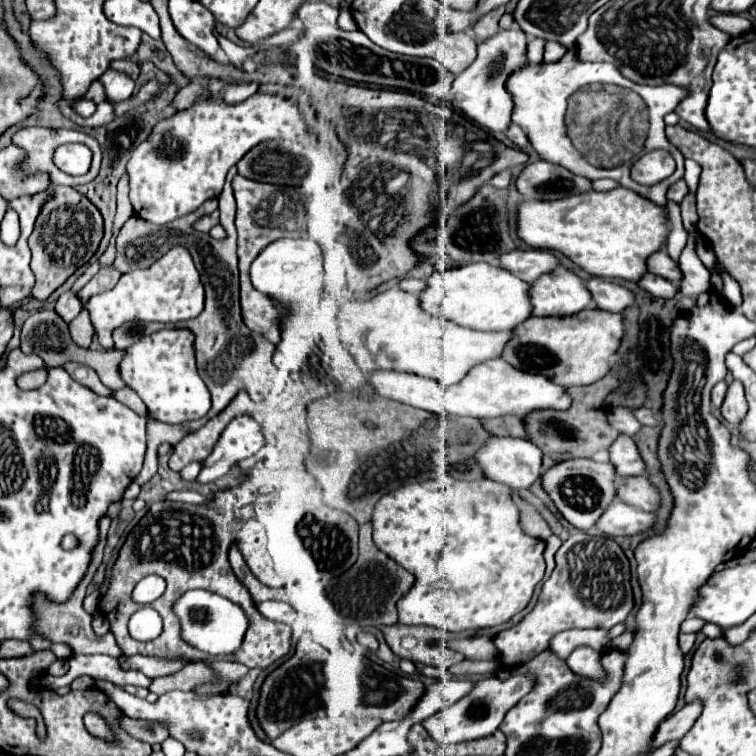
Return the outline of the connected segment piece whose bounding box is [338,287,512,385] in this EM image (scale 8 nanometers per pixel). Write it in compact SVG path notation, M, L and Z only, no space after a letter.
M388 289L384 293L378 293L376 297L370 299L360 299L360 301L348 301L340 307L338 311L338 337L340 341L348 347L352 357L356 359L356 365L362 369L362 373L368 377L370 371L376 369L398 369L398 371L410 371L416 375L426 375L438 379L442 385L452 385L458 383L470 367L486 361L486 359L496 359L504 345L510 339L510 331L498 331L498 333L480 333L472 331L450 323L440 317L432 317L424 313L418 307L418 295L404 293L400 289Z

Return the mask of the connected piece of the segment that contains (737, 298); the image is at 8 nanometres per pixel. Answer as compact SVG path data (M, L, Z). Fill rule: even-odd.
M722 275L724 279L724 287L722 287L722 295L726 297L726 301L732 305L732 307L740 307L742 305L742 295L740 295L740 285L728 277L728 275Z

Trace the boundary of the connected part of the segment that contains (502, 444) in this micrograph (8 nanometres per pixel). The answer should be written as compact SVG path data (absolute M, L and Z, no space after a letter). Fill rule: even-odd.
M490 437L484 447L478 447L472 455L476 463L482 469L482 475L490 481L508 485L512 491L528 489L538 477L540 477L540 463L542 463L542 451L526 441L526 439L512 439L512 437Z

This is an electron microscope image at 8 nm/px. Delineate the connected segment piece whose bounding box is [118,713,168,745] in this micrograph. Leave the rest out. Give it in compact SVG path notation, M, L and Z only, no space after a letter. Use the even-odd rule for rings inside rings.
M120 715L118 717L120 727L132 735L134 739L146 741L150 745L154 743L162 743L168 737L168 729L162 723L144 723L144 719L128 719L128 715Z

